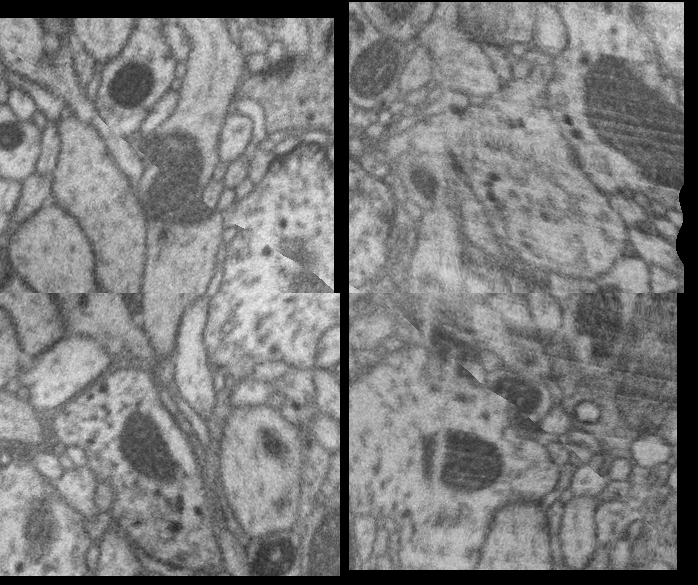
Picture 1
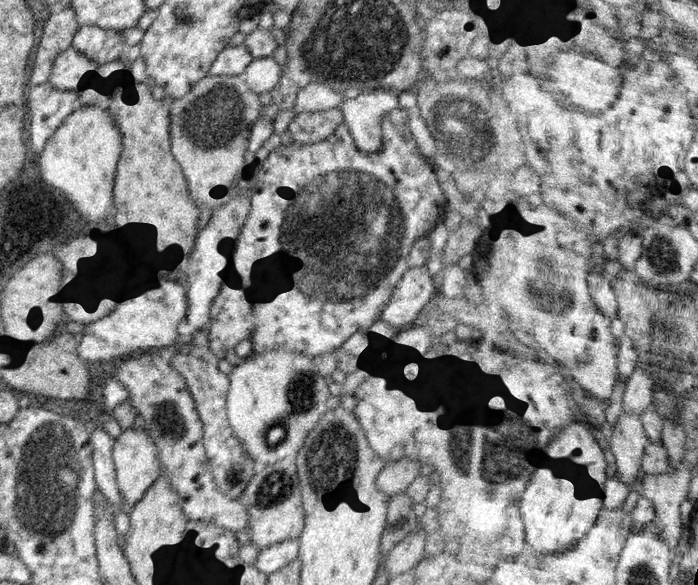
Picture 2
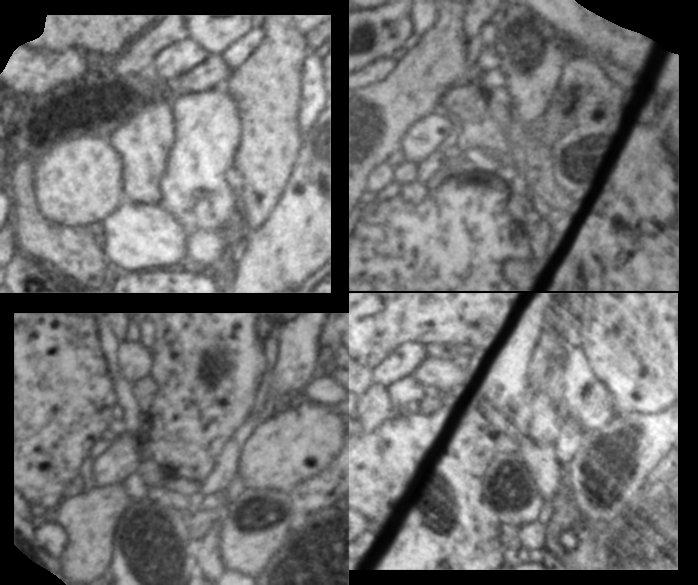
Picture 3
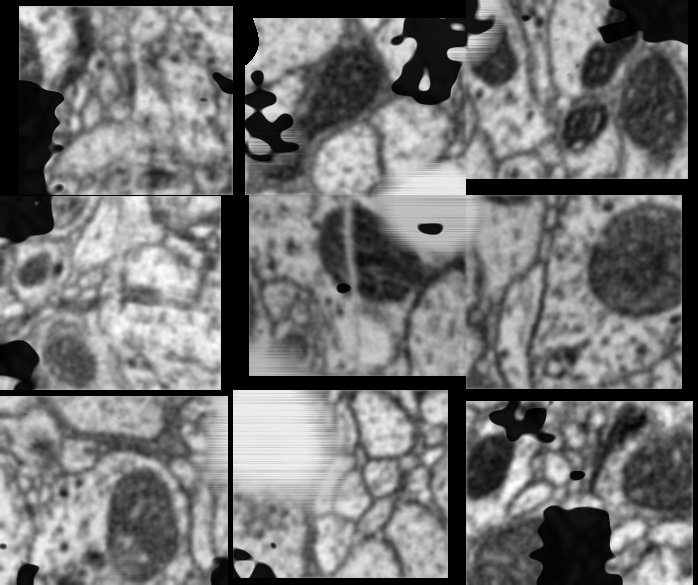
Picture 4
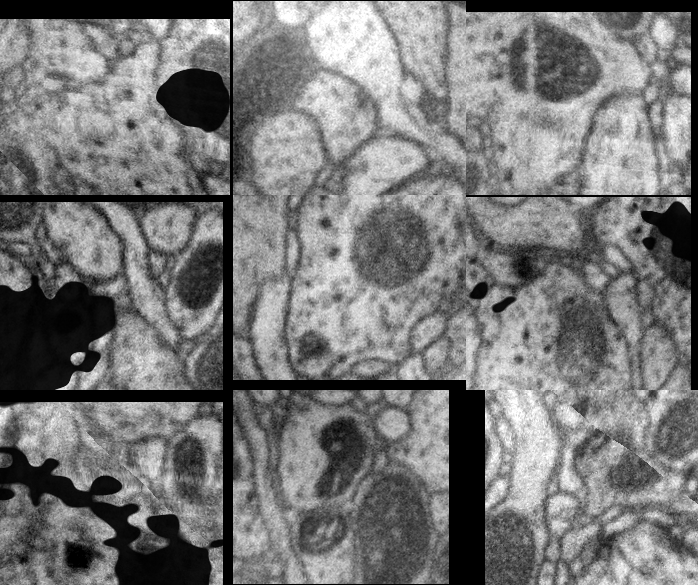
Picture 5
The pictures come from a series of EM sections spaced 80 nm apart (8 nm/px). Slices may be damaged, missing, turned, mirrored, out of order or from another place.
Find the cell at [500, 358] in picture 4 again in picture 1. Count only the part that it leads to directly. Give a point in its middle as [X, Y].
[192, 375]

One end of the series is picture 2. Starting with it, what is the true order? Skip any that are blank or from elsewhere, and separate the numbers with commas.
2, 4, 5, 1, 3

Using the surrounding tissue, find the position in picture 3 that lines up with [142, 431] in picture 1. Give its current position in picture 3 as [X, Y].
[220, 350]

